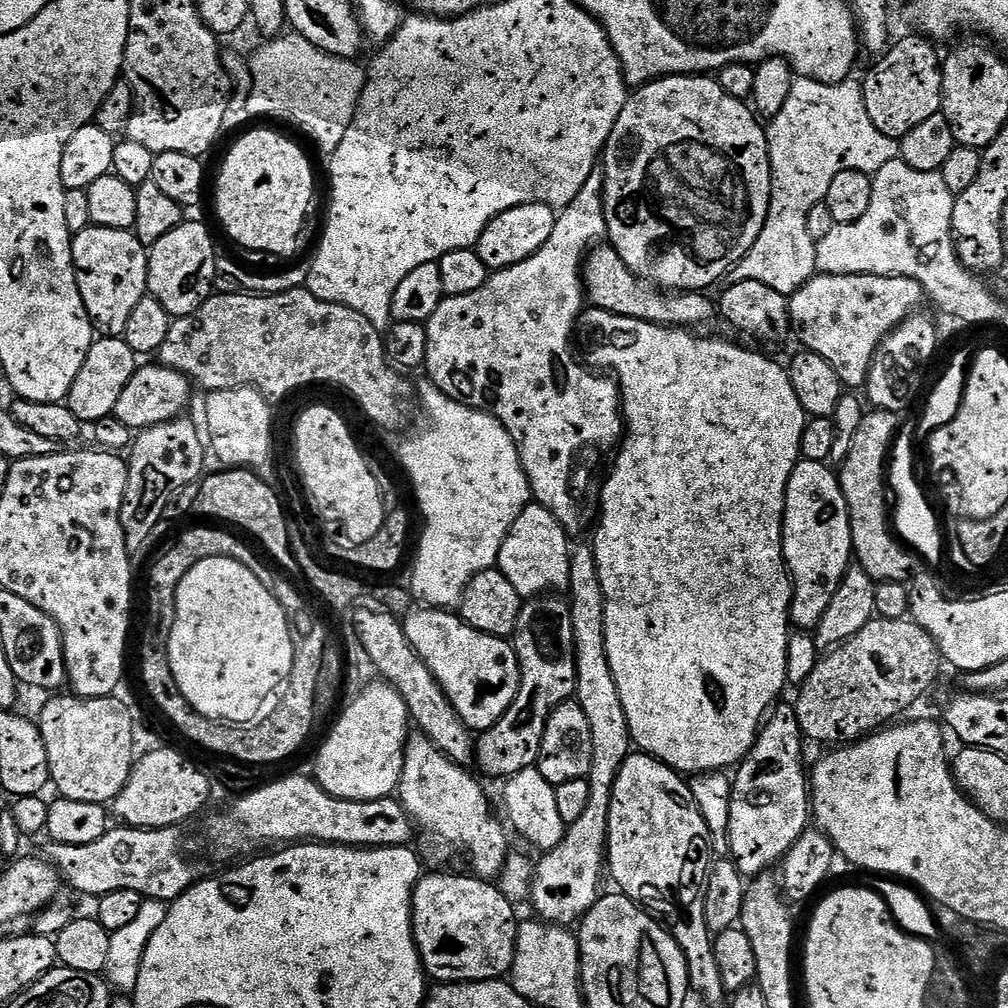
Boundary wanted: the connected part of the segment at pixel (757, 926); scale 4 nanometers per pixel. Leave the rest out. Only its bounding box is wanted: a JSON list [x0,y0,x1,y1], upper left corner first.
[738,874,796,1002]

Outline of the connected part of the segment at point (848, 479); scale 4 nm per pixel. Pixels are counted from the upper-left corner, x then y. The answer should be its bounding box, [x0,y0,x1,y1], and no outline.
[839,408,914,582]

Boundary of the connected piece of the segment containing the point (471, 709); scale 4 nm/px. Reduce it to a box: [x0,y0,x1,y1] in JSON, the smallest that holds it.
[402,606,520,734]

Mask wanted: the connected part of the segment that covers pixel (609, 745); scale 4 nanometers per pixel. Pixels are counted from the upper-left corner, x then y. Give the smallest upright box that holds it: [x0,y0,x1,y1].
[530,542,633,926]

